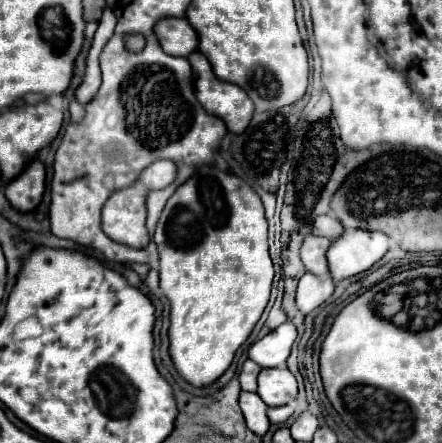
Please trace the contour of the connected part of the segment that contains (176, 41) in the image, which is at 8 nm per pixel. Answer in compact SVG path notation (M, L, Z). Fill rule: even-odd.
M162 18L154 26L154 34L162 50L170 56L190 56L198 46L198 34L186 18Z

